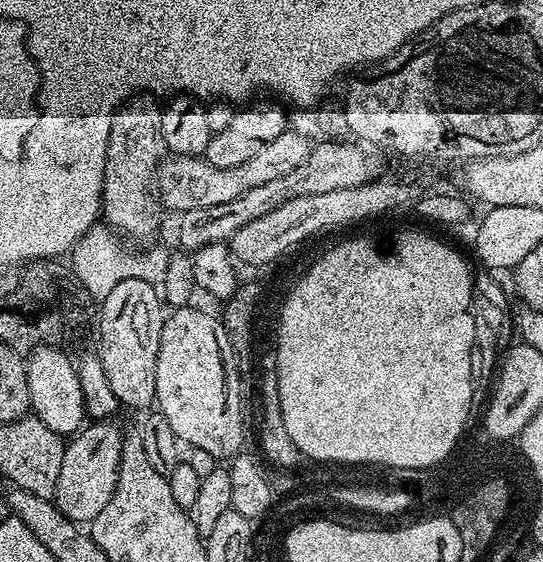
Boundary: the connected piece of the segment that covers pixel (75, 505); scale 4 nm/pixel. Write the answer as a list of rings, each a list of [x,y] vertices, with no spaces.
[[[116,421],[89,422],[67,440],[54,496],[56,507],[64,515],[97,515],[106,509],[106,501],[114,497],[125,432],[120,431],[119,425],[112,422]]]

